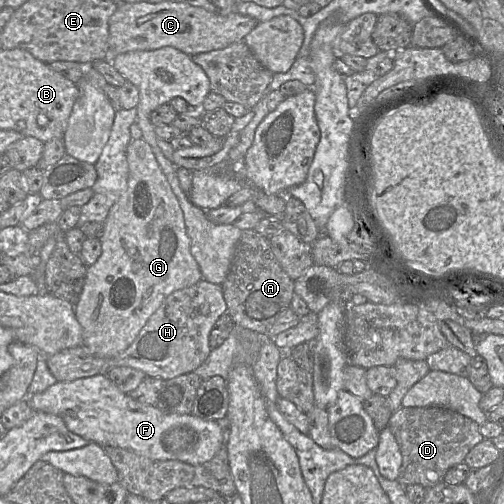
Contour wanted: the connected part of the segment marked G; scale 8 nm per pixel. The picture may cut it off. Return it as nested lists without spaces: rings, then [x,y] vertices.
[[[143,139],[131,140],[126,149],[126,158],[129,174],[125,189],[116,203],[110,208],[108,216],[103,223],[103,232],[99,238],[101,242],[101,255],[94,264],[87,267],[82,292],[77,303],[74,305],[74,313],[83,334],[83,342],[80,346],[84,346],[90,353],[100,358],[111,358],[125,351],[133,343],[140,330],[152,314],[161,306],[166,297],[174,291],[190,287],[203,279],[199,265],[190,251],[190,238],[187,234],[183,211],[150,145]]]

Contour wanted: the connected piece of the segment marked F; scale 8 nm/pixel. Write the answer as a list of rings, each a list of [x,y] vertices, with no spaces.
[[[105,374],[57,382],[45,391],[28,395],[25,399],[34,411],[59,416],[70,432],[89,442],[102,447],[127,449],[152,460],[178,460],[191,465],[201,465],[211,460],[219,449],[226,445],[226,433],[218,421],[203,420],[193,414],[166,414],[155,405],[143,404],[122,393]]]

